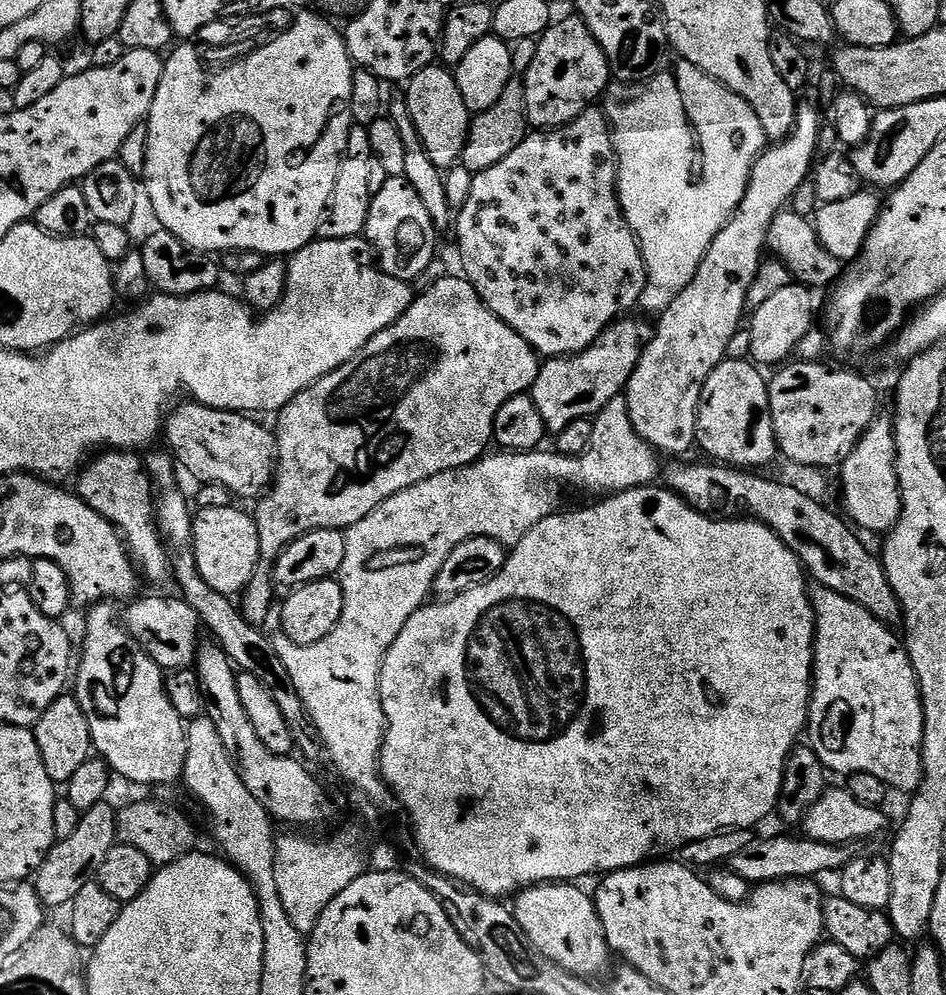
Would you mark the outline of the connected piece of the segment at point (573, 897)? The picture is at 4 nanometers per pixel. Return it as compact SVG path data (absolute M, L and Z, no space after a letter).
M572 882L538 884L535 888L525 888L514 903L514 915L526 939L560 968L573 976L592 978L607 966L610 949L596 913L595 899L589 893L587 896L580 886Z

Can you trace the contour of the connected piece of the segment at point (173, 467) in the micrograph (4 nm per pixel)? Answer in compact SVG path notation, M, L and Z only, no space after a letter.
M167 451L156 452L152 457L147 457L146 467L148 476L152 479L155 491L158 493L156 498L156 525L160 531L160 536L164 539L164 549L166 550L166 558L168 559L168 567L170 569L171 579L176 579L179 595L189 604L198 614L201 625L205 629L212 631L211 639L219 644L222 651L231 658L233 665L240 672L246 674L254 674L254 678L258 678L258 682L262 682L262 686L266 686L266 690L270 690L270 694L274 698L274 702L278 706L278 710L282 714L282 718L286 722L286 726L292 735L293 745L297 749L301 748L308 756L321 755L322 745L320 736L316 733L316 728L312 724L308 711L304 708L302 698L298 698L298 694L294 690L294 682L290 682L290 674L286 674L286 666L282 666L282 662L278 659L278 654L274 654L274 646L271 639L260 633L261 629L245 618L243 611L239 607L236 608L229 597L218 594L218 590L210 590L210 586L206 586L206 578L202 578L202 574L198 570L198 562L194 554L194 538L192 537L192 521L194 519L193 509L190 507L190 500L183 496L176 489L176 472L178 473L178 464L175 459Z

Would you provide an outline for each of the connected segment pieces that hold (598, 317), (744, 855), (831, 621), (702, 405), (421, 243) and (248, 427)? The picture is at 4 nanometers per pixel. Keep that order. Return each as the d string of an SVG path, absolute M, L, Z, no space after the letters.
M599 107L587 108L578 118L560 128L547 130L532 130L525 136L523 142L502 162L490 166L486 170L475 173L471 177L472 185L468 188L468 197L464 205L458 208L458 215L454 220L456 240L460 243L460 264L464 267L463 275L480 295L482 302L499 320L506 322L522 338L526 338L528 345L541 358L555 358L557 356L575 356L586 350L607 330L609 324L621 319L633 307L640 303L640 295L644 292L646 272L644 259L640 253L640 243L624 221L620 209L620 200L616 196L616 151L612 145L612 129L608 127L608 117Z
M772 836L769 840L754 838L750 846L738 850L734 858L726 861L738 878L746 878L749 886L768 884L771 880L789 880L791 878L820 878L823 872L839 873L852 861L853 849L846 844L823 844L796 836Z
M813 587L810 592L812 598L812 609L816 615L816 645L814 646L814 658L812 659L812 701L808 707L808 726L806 729L806 740L810 747L818 754L818 758L824 763L829 773L844 772L851 774L861 772L862 774L874 774L874 778L882 778L882 782L889 789L900 792L915 793L920 784L920 778L924 774L924 767L920 761L922 750L922 734L924 733L924 711L920 701L920 687L916 681L916 675L912 669L912 663L908 657L908 650L904 647L904 641L898 635L895 636L889 625L883 624L870 610L858 606L858 602L850 602L842 594L838 594L829 588Z
M724 359L702 386L696 411L696 444L708 455L705 457L725 466L760 470L778 456L774 422L770 418L768 380L755 363L732 359Z
M388 178L383 182L385 184L375 189L372 198L366 240L378 257L381 272L405 282L416 282L436 256L438 229L426 206L422 206L422 198L418 198L407 180Z
M177 403L167 413L162 428L163 435L168 435L167 447L179 467L197 476L200 484L226 486L233 497L263 496L276 471L276 437L273 429L263 428L256 421L259 419L243 412L227 412L205 404L187 403Z

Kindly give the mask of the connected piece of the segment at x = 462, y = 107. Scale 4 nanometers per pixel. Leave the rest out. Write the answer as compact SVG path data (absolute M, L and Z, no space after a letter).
M426 67L407 81L406 99L414 126L422 138L422 146L426 146L426 154L430 154L430 162L441 170L448 170L451 164L461 163L470 113L466 102L462 102L462 90L458 90L455 75L447 67L436 67Z

